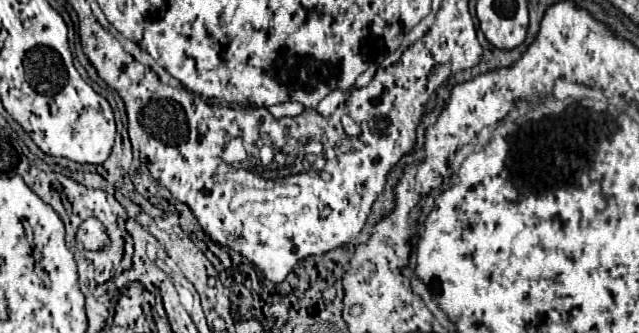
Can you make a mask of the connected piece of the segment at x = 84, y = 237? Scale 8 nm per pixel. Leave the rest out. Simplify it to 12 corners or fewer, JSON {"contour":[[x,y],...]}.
{"contour":[[87,218],[77,240],[87,250],[103,250],[109,242],[105,226]]}

